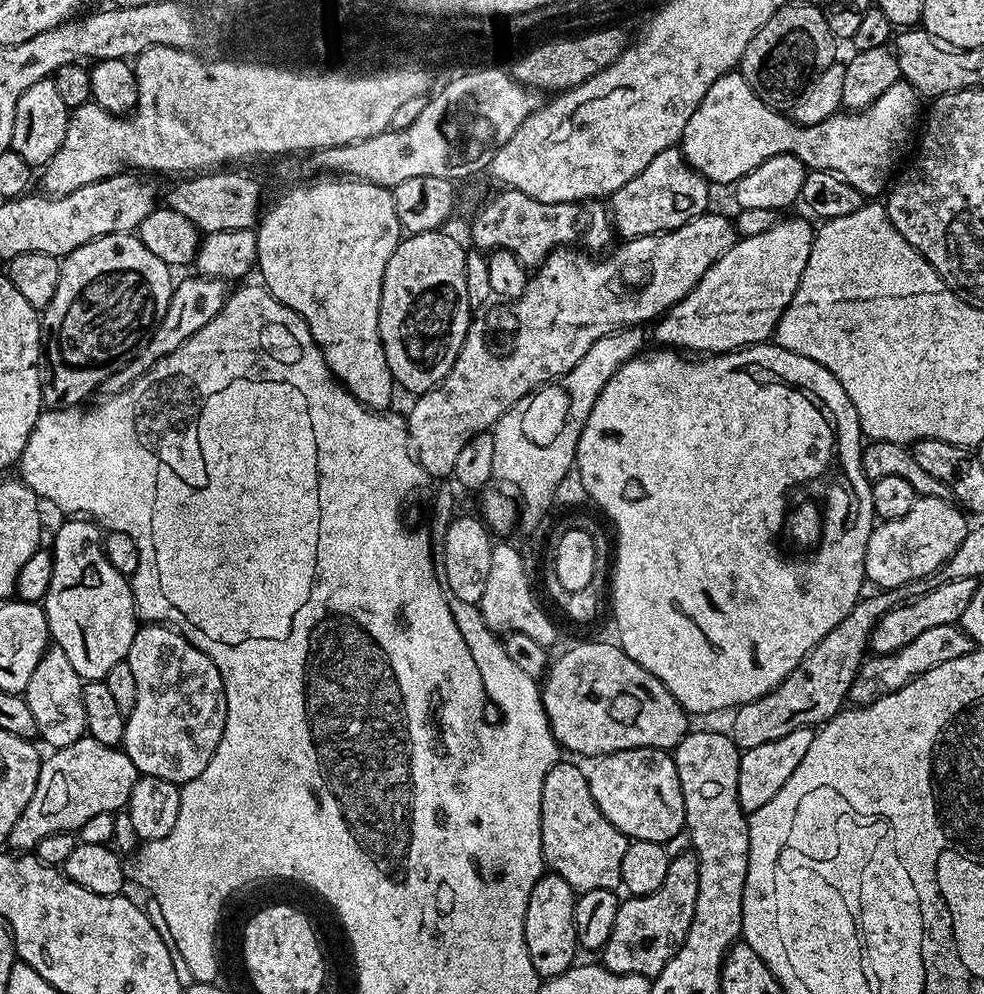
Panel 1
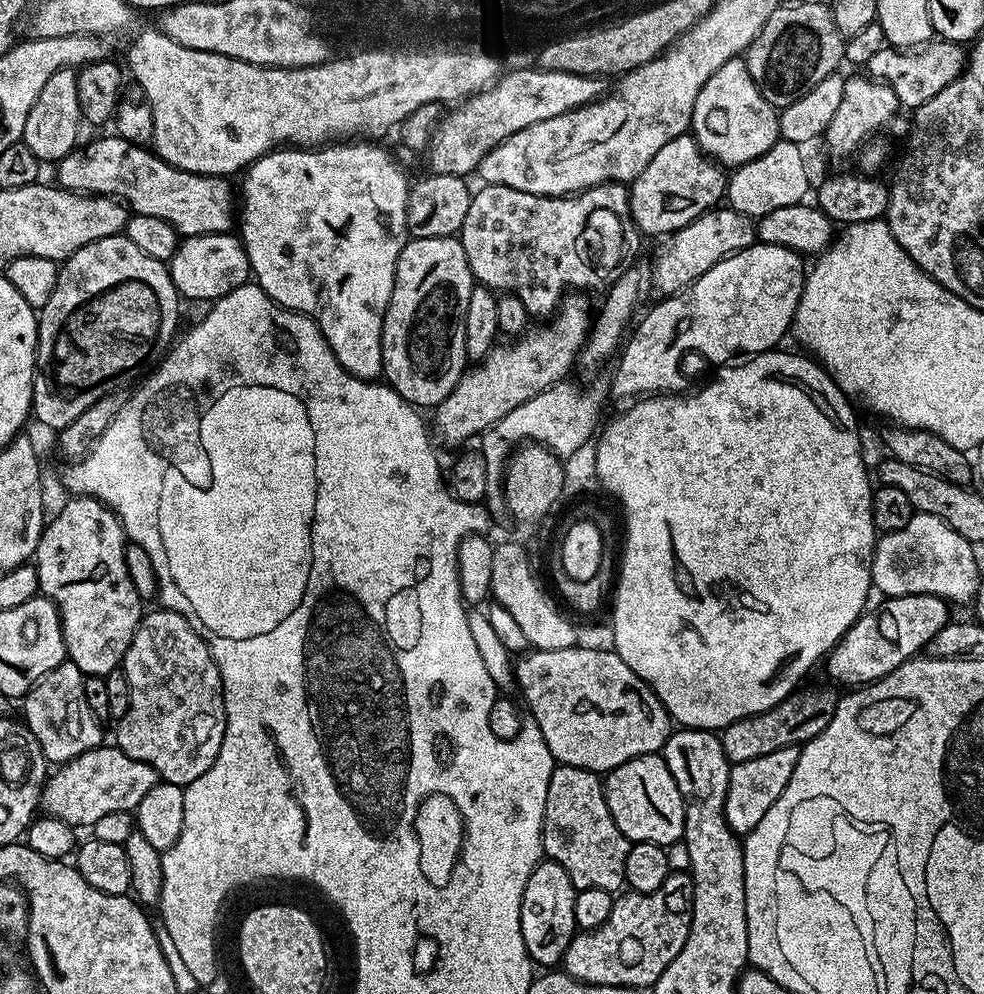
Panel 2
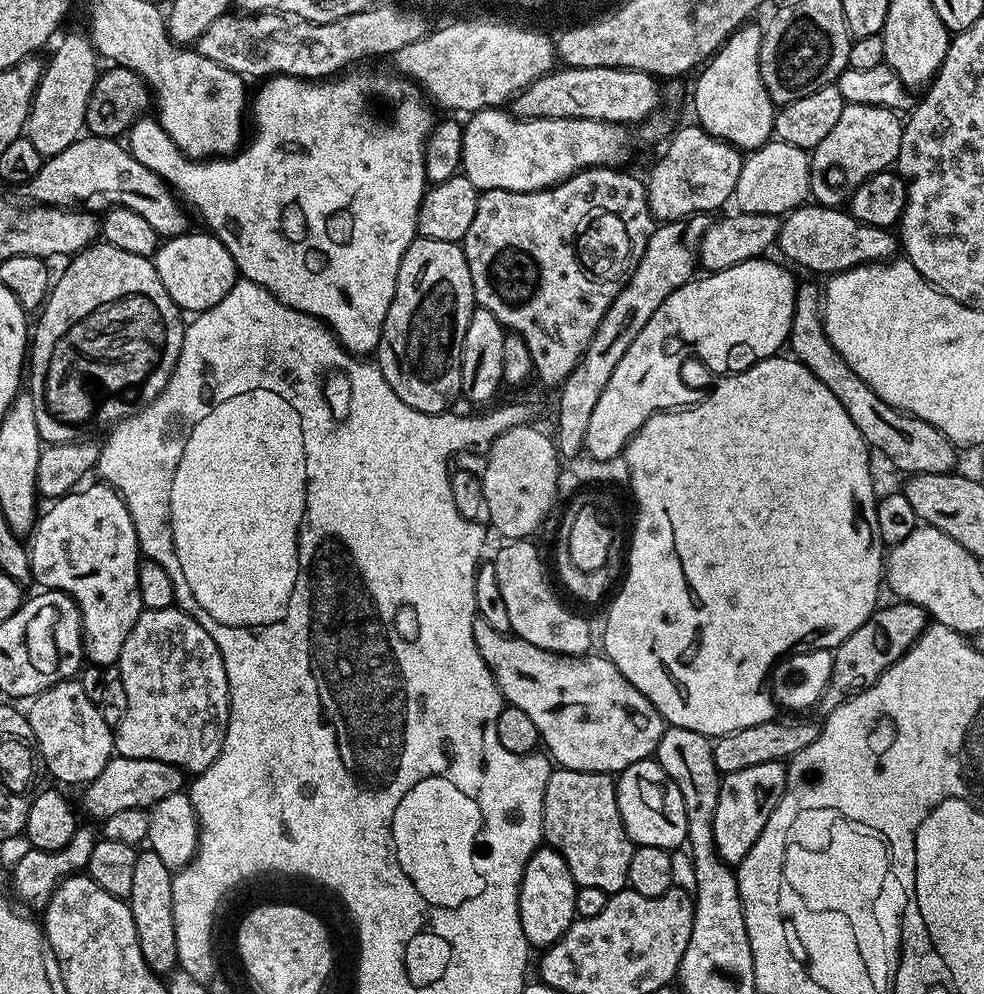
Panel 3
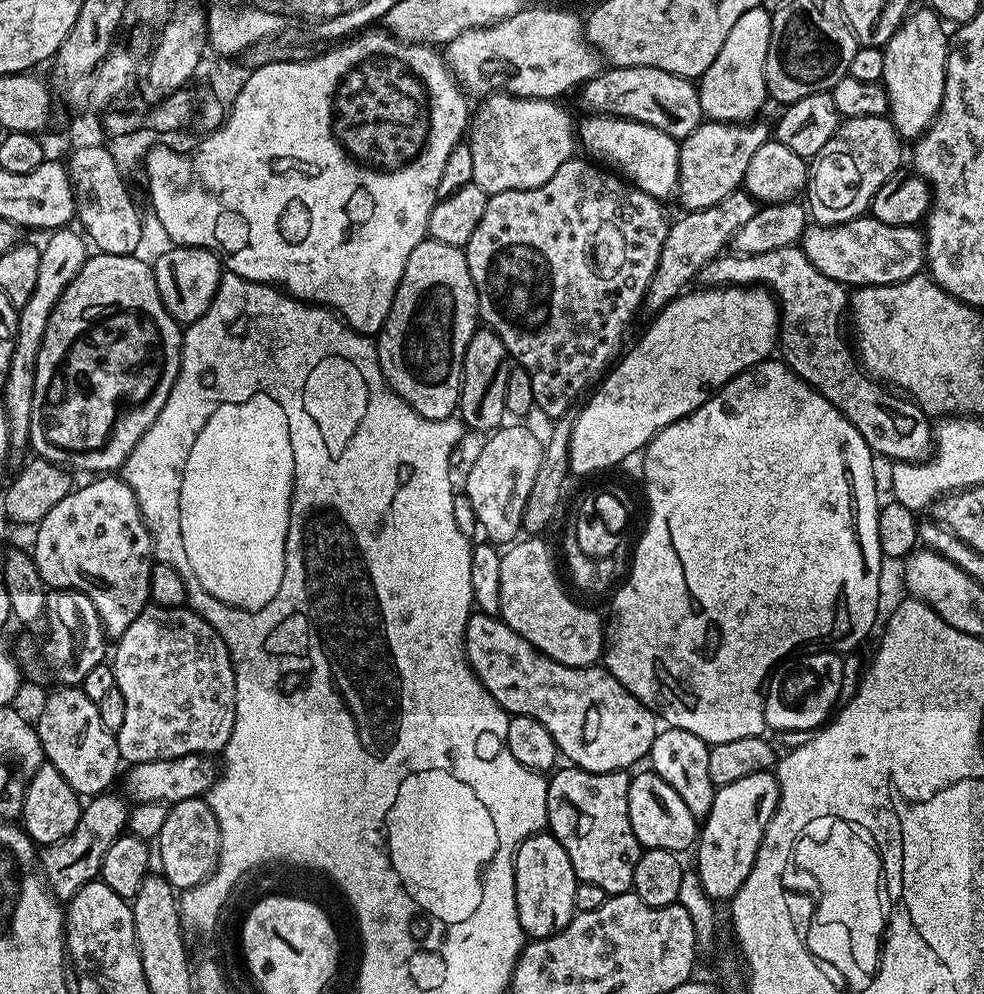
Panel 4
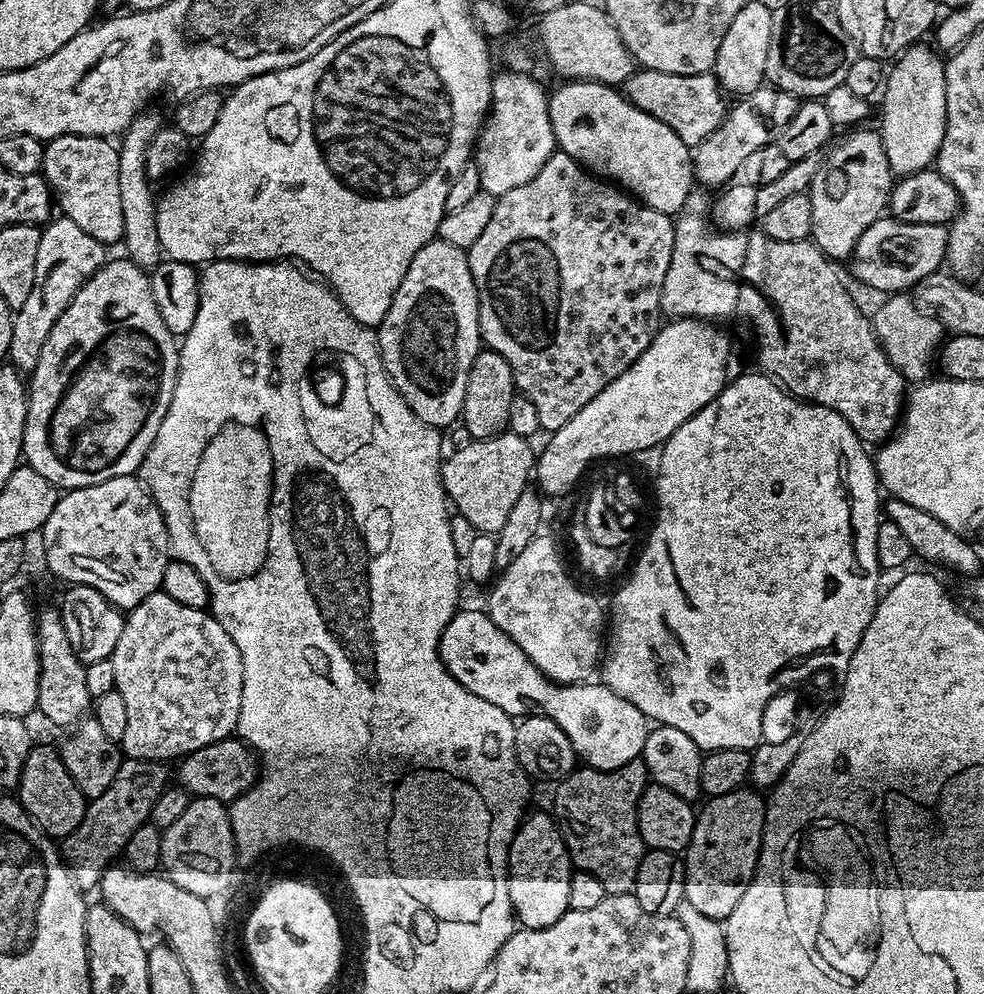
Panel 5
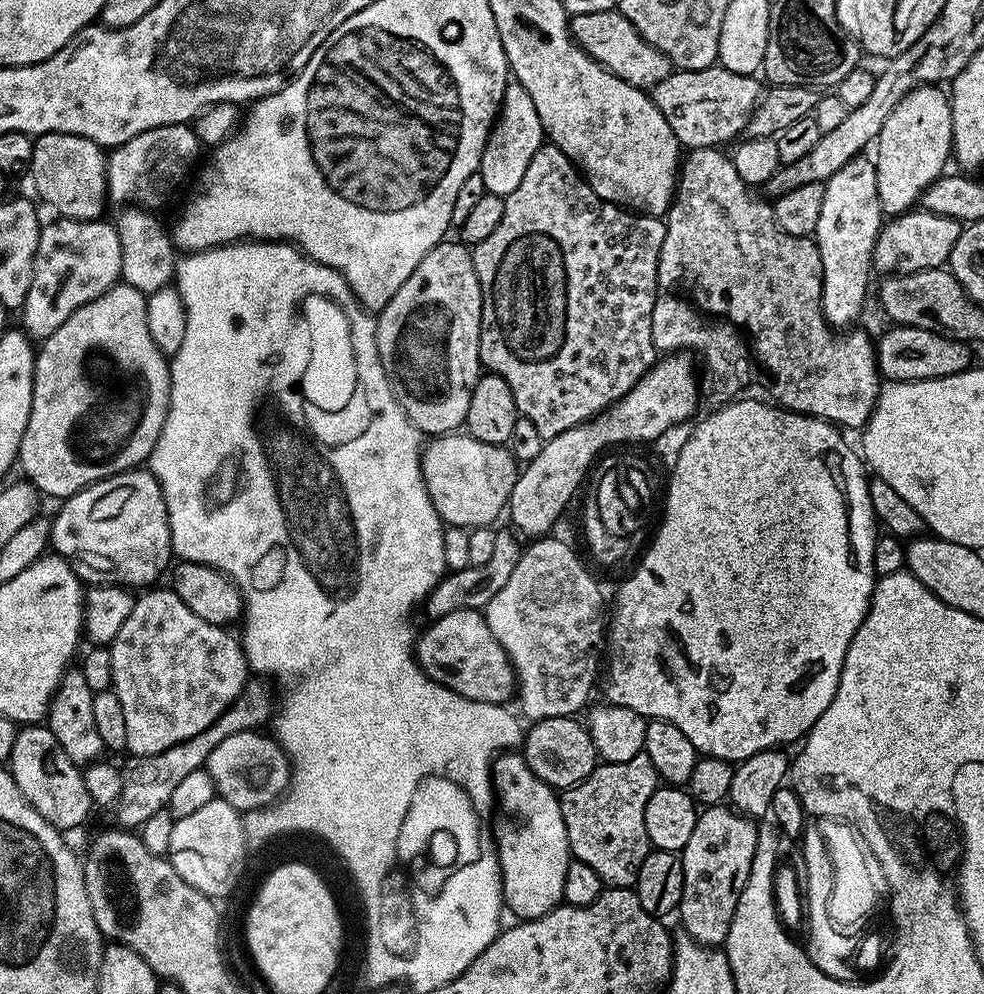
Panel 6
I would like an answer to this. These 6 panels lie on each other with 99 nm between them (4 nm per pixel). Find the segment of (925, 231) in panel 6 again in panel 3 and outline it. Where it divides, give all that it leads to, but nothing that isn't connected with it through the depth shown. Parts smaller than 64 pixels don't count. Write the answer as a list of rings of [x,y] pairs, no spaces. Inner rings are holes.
[[[805,202],[781,219],[779,248],[785,256],[783,259],[793,260],[788,261],[793,265],[801,264],[812,272],[835,274],[859,264],[878,264],[893,259],[898,252],[898,240],[889,229],[866,226],[846,210]]]

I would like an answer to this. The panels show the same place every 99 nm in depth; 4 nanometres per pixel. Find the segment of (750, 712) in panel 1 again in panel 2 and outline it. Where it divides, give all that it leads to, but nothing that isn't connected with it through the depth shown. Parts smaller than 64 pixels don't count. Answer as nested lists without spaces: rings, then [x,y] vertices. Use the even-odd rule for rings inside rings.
[[[803,688],[793,692],[778,706],[757,716],[742,718],[719,733],[722,750],[729,765],[750,762],[750,758],[762,758],[762,754],[782,750],[791,744],[803,746],[818,734],[822,734],[822,730],[826,730],[830,718],[834,718],[837,693],[832,693],[828,688]]]

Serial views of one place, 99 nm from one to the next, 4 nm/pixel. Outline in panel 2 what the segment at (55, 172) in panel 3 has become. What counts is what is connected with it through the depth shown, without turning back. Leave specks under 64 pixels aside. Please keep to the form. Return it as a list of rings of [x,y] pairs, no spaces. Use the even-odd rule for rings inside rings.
[[[115,134],[100,136],[97,140],[90,141],[85,148],[74,147],[68,156],[59,160],[54,170],[56,170],[55,183],[59,187],[71,192],[84,192],[88,196],[111,196],[127,205],[135,215],[149,215],[151,218],[158,218],[168,223],[184,238],[219,232],[231,233],[234,228],[238,200],[237,197],[232,197],[231,179],[223,176],[200,176],[197,172],[175,168],[145,145],[132,144]]]

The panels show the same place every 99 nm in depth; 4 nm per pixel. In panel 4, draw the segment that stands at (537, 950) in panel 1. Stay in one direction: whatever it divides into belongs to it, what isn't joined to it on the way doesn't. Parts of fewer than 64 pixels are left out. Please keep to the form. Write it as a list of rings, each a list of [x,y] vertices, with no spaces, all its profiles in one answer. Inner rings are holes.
[[[547,830],[533,832],[518,846],[514,870],[518,922],[525,937],[541,940],[561,932],[576,912],[574,890],[578,883],[570,866],[570,854],[562,850],[562,842],[558,842],[558,838],[554,838]]]

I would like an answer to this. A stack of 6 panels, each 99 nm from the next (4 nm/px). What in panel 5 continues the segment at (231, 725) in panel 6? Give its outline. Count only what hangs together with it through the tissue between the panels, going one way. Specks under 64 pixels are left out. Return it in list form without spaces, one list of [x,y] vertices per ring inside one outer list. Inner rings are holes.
[[[121,759],[114,782],[106,786],[102,795],[93,796],[87,801],[82,822],[78,822],[70,835],[63,837],[58,848],[81,890],[95,889],[110,862],[115,861],[112,859],[115,856],[117,859],[123,853],[126,842],[130,842],[130,834],[134,834],[138,826],[149,823],[149,816],[159,796],[169,787],[170,772],[164,768],[167,767],[158,760]]]

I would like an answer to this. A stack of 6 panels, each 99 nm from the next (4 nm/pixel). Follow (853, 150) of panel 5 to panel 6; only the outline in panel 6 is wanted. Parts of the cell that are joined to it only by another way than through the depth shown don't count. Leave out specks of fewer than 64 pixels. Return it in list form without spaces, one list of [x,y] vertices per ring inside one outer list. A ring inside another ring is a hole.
[[[861,154],[838,174],[824,181],[822,210],[814,233],[816,249],[822,258],[822,298],[820,305],[824,320],[834,330],[848,330],[864,312],[864,299],[868,296],[868,279],[874,276],[872,251],[880,237],[882,213],[878,198],[876,161]]]

